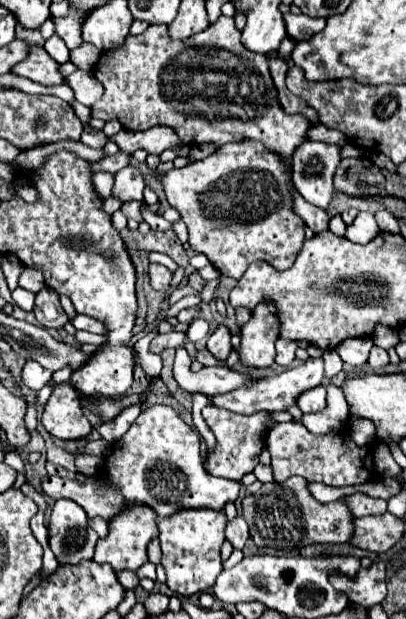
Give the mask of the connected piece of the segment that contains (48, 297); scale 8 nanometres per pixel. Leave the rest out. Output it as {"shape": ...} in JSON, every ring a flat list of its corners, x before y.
{"shape":[[45,287,37,293,37,299,35,299,35,307,33,307,33,313,37,317,37,321,43,325,43,327,51,327,51,329,63,329,65,323,69,321,67,313,63,311,61,303,59,303,59,293,55,293,53,289]]}

